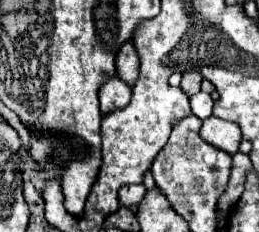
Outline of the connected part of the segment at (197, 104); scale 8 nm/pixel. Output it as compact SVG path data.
M199 92L191 98L191 110L199 118L209 118L213 114L213 98L205 92Z

